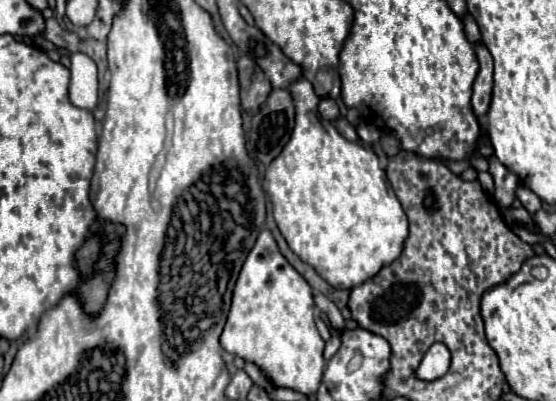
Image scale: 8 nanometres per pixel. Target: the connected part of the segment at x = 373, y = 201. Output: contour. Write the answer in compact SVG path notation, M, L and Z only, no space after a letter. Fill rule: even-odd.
M300 78L288 90L296 104L296 126L290 142L282 148L282 154L278 154L266 168L263 189L272 198L274 220L294 254L310 264L330 286L350 290L378 274L382 266L394 262L402 254L402 244L408 236L408 220L386 180L378 156L362 144L346 140L328 120L320 118L320 98L314 94L312 84L306 78Z

